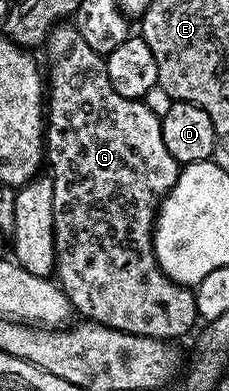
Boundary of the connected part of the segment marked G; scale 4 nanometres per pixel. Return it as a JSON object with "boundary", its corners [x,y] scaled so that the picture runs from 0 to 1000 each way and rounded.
{"boundary":[[[262,61],[227,77],[197,110],[197,130],[223,146],[223,189],[214,179],[214,284],[197,297],[197,414],[223,435],[214,453],[231,460],[231,583],[240,586],[240,685],[253,729],[275,734],[284,757],[310,772],[310,790],[376,821],[419,824],[476,839],[511,839],[528,849],[563,849],[598,859],[769,870],[834,841],[856,841],[852,744],[830,731],[795,731],[760,721],[694,680],[677,660],[677,611],[668,581],[677,550],[694,545],[694,519],[755,481],[790,432],[790,417],[721,379],[721,348],[699,294],[664,286],[638,258],[603,251],[550,251],[476,215],[467,151],[445,138],[406,133],[371,102],[328,79],[323,64]]]}

